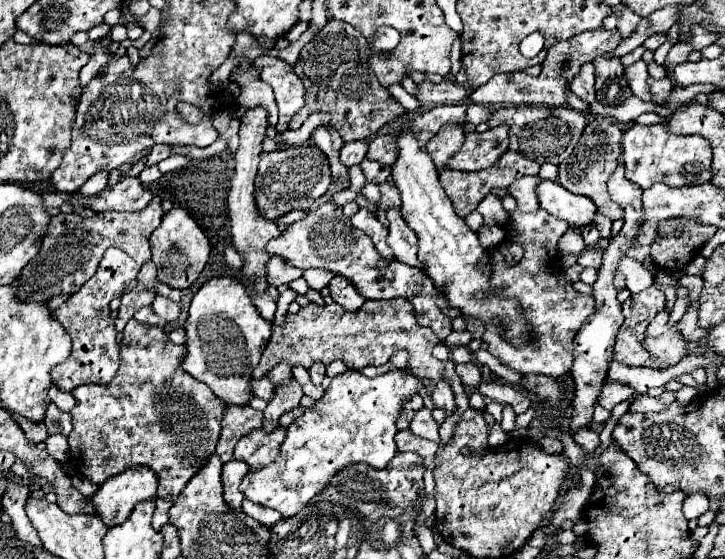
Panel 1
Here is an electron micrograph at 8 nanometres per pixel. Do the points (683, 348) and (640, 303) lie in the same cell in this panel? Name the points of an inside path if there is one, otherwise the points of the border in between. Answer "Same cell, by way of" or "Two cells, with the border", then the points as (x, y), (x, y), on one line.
Two cells, with the border (652, 358), (649, 350), (643, 346), (643, 341), (645, 340), (648, 326), (658, 314), (660, 308)

